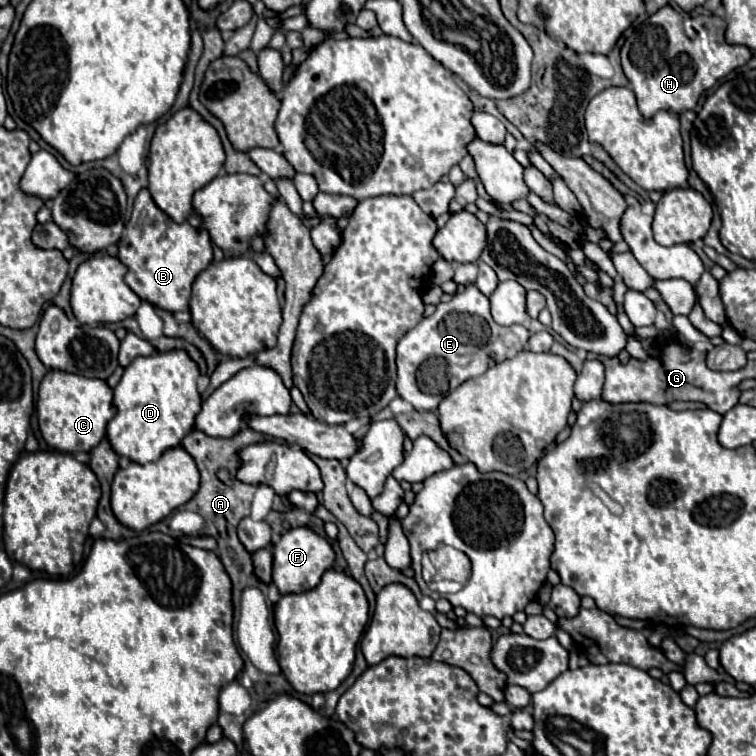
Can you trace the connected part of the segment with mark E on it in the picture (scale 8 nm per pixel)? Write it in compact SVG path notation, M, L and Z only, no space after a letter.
M469 285L457 291L451 301L439 303L433 315L421 319L399 341L397 393L417 411L437 411L449 391L527 349L529 337L531 333L523 325L497 325L489 311L489 299L475 285Z

